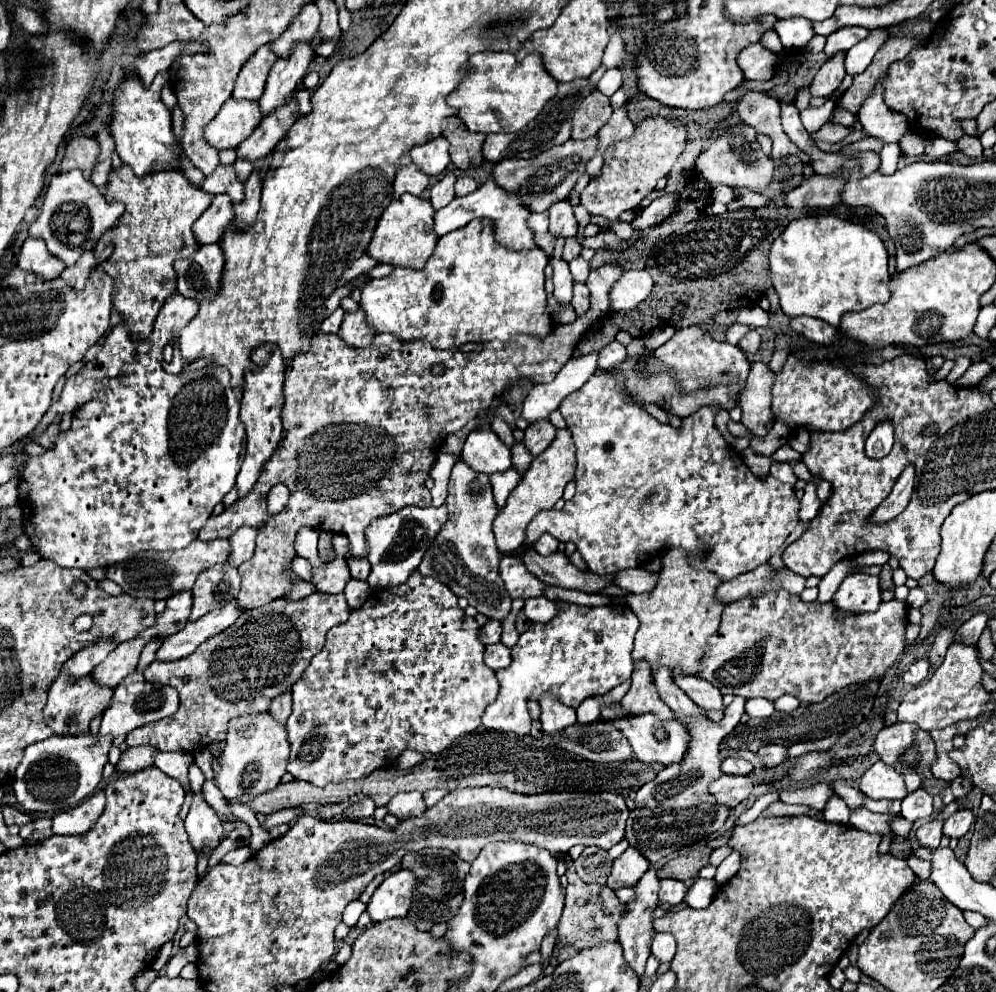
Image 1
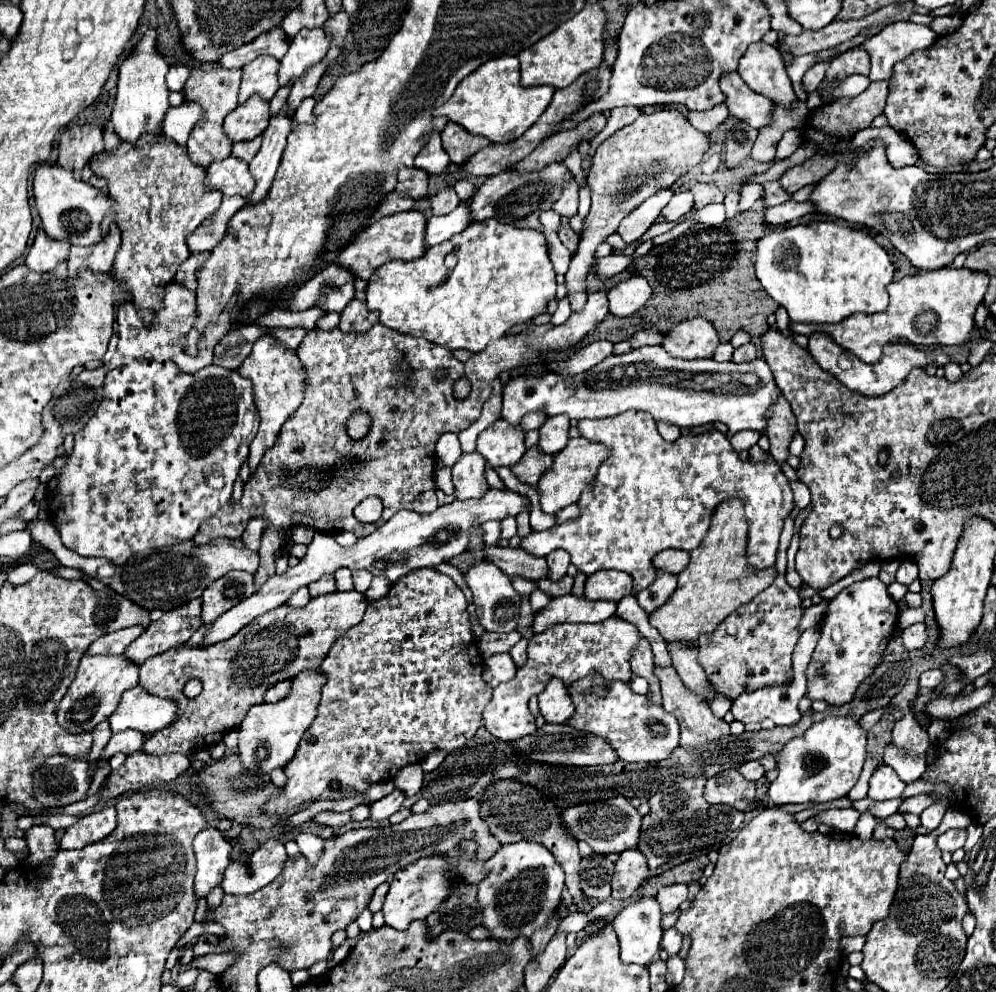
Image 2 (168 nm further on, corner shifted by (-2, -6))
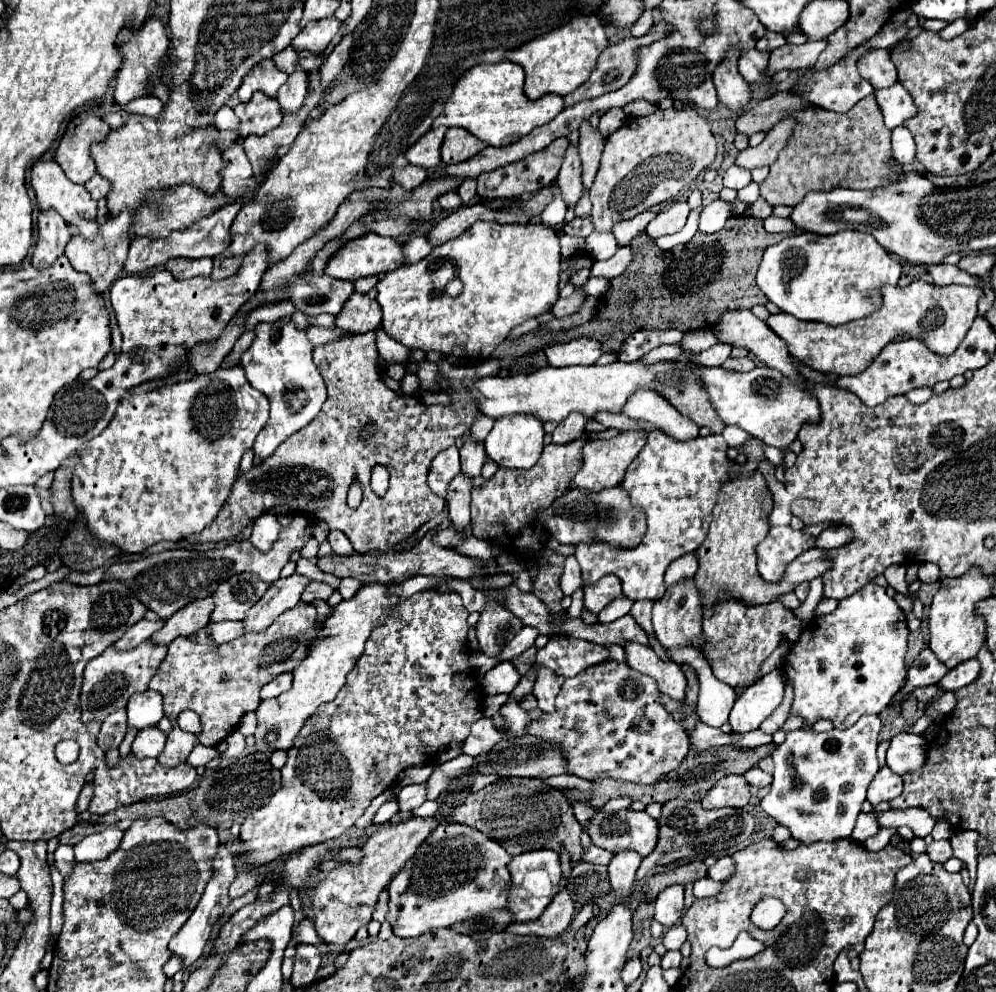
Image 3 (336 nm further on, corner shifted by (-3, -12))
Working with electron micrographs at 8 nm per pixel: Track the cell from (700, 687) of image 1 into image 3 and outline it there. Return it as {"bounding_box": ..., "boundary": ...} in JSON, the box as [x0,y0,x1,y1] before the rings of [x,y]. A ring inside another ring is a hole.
{"bounding_box":[652,579,702,649],"boundary":[[[692,579],[668,587],[666,593],[658,601],[654,601],[652,607],[654,633],[664,649],[678,649],[692,645],[692,639],[702,633],[700,621],[702,621],[702,605],[700,597],[696,597],[696,585],[692,585]]]}

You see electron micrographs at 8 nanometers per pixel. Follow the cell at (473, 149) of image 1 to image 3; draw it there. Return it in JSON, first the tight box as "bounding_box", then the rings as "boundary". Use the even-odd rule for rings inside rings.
{"bounding_box":[442,127,484,165],"boundary":[[[452,127],[446,131],[446,139],[442,145],[442,163],[454,165],[468,161],[474,155],[478,155],[482,149],[484,149],[484,141],[472,137],[472,133],[464,129]]]}

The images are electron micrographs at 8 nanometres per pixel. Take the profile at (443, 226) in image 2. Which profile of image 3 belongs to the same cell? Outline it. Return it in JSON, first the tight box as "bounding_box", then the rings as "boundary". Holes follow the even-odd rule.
{"bounding_box":[404,235,434,263],"boundary":[[[424,235],[412,237],[404,245],[404,259],[406,259],[406,263],[416,263],[416,261],[424,259],[426,255],[430,255],[432,249],[434,249],[434,245],[430,243],[428,237],[424,237]]]}

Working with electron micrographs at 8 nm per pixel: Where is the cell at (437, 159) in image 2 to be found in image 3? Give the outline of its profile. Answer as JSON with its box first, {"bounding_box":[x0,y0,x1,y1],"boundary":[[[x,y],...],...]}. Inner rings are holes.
{"bounding_box":[406,127,446,171],"boundary":[[[438,127],[438,129],[432,129],[430,133],[426,133],[416,145],[412,145],[412,149],[408,149],[408,153],[406,153],[408,161],[412,165],[424,167],[428,171],[436,171],[442,165],[440,147],[444,141],[444,133],[446,133],[446,127]]]}

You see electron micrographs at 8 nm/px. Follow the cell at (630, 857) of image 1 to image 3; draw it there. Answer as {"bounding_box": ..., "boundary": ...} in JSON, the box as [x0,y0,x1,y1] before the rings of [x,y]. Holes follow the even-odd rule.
{"bounding_box":[608,853,642,903],"boundary":[[[618,853],[612,857],[610,865],[608,865],[608,877],[612,883],[612,891],[614,895],[624,903],[628,901],[628,895],[632,891],[634,879],[636,879],[636,869],[640,867],[642,857],[638,853]]]}

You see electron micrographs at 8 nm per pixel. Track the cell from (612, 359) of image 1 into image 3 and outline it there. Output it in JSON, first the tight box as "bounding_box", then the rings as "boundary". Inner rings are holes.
{"bounding_box":[544,337,602,367],"boundary":[[[580,337],[568,343],[558,343],[544,349],[550,367],[568,367],[568,365],[592,365],[602,355],[602,347],[596,339]]]}

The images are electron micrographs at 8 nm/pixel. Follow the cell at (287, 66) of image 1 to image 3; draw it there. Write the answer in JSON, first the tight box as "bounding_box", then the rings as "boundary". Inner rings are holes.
{"bounding_box":[292,17,340,53],"boundary":[[[334,17],[324,19],[324,21],[312,21],[308,23],[292,41],[292,47],[296,51],[310,51],[310,53],[322,53],[338,33],[340,21]]]}

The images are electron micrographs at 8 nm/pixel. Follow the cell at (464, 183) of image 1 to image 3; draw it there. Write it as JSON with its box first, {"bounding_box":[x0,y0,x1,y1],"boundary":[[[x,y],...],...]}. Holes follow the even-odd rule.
{"bounding_box":[458,179,476,203],"boundary":[[[464,179],[458,189],[458,195],[462,203],[470,203],[476,197],[476,179]]]}

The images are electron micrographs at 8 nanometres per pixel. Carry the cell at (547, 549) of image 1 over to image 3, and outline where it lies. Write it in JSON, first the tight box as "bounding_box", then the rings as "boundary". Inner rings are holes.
{"bounding_box":[560,555,584,595],"boundary":[[[568,555],[566,561],[564,561],[562,575],[560,575],[560,589],[562,589],[564,595],[572,595],[580,587],[584,587],[584,583],[582,583],[582,577],[580,577],[578,561],[576,561],[576,557]]]}

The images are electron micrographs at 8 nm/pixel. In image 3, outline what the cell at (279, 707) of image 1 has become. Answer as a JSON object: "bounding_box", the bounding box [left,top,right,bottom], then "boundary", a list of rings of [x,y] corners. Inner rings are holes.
{"bounding_box":[260,673,292,701],"boundary":[[[282,673],[280,677],[272,679],[268,685],[264,685],[262,693],[260,693],[260,699],[266,701],[266,699],[274,699],[278,697],[280,693],[284,693],[288,687],[292,685],[292,673]]]}

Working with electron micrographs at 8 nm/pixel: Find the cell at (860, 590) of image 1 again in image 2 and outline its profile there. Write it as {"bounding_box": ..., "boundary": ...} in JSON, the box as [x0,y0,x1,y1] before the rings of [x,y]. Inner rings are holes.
{"bounding_box":[805,577,897,707],"boundary":[[[879,577],[863,579],[845,587],[835,599],[829,601],[827,611],[819,623],[819,643],[805,671],[805,697],[839,707],[851,701],[859,685],[871,677],[875,667],[881,663],[881,655],[889,643],[891,633],[897,629],[897,623],[897,601],[887,593],[887,585]]]}

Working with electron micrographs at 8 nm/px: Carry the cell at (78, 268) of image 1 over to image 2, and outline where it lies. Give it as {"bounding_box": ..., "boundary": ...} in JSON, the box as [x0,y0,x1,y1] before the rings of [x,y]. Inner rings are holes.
{"bounding_box":[67,223,121,275],"boundary":[[[111,223],[109,235],[105,239],[101,239],[97,245],[69,249],[69,255],[67,255],[69,275],[75,275],[79,267],[87,267],[87,269],[97,271],[97,273],[109,273],[113,267],[113,259],[115,259],[119,245],[121,245],[119,227],[115,227],[115,223]],[[97,247],[103,247],[103,249],[97,249]]]}

